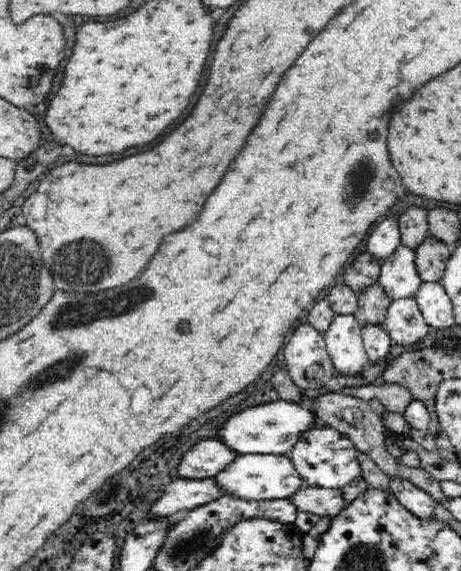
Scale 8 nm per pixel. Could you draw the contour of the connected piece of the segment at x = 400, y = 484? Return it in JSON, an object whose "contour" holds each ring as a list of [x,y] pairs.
{"contour":[[[391,478],[389,488],[412,514],[423,518],[434,517],[434,508],[437,502],[415,484],[405,478]]]}

